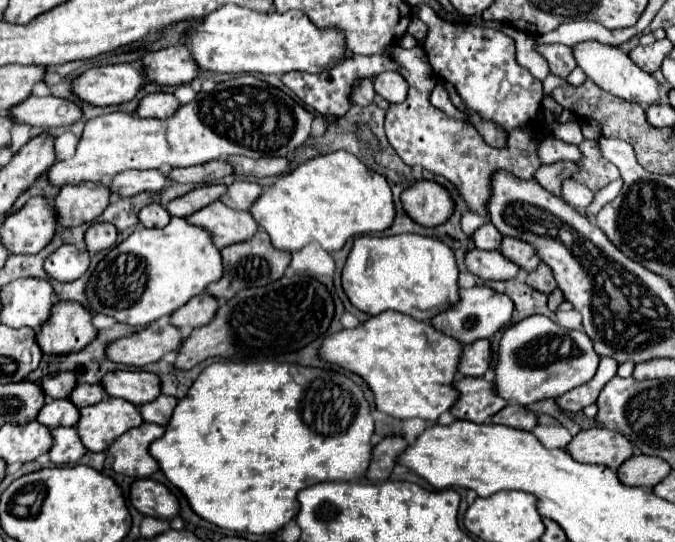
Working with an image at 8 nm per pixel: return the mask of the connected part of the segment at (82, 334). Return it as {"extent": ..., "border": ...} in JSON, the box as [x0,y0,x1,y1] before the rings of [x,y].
{"extent":[36,301,98,355],"border":[[[58,301],[52,317],[40,327],[36,341],[42,353],[64,355],[84,349],[96,339],[98,329],[92,325],[92,313],[76,301]]]}

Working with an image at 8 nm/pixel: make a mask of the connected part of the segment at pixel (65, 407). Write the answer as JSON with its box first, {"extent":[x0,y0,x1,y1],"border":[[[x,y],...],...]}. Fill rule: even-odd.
{"extent":[38,399,80,429],"border":[[[50,399],[44,409],[38,413],[38,421],[48,425],[50,429],[66,425],[74,427],[80,419],[80,409],[72,405],[70,399]]]}

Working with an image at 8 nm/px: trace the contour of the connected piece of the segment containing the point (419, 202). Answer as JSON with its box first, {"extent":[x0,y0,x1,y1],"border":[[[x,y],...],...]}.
{"extent":[402,181,454,227],"border":[[[416,181],[402,193],[406,213],[424,227],[446,223],[454,213],[454,199],[450,191],[436,181]]]}

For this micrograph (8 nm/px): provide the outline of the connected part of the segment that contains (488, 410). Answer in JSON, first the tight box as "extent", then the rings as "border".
{"extent":[452,377,506,423],"border":[[[462,377],[454,385],[460,391],[460,399],[452,407],[452,415],[458,419],[484,423],[488,415],[506,407],[506,399],[494,391],[494,381],[486,381],[486,377]]]}

